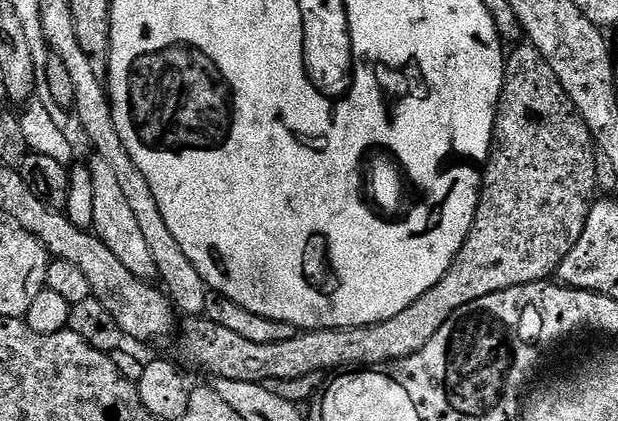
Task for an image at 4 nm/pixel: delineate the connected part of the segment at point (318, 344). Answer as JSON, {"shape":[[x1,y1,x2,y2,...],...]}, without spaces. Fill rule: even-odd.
{"shape":[[518,45,516,48,508,51,505,59,505,83,501,89,501,101,497,103,497,122,493,126,493,148,489,152,488,162,484,163,483,166,481,199,477,205,473,226,469,230,469,235,463,244,463,248,455,256,451,268,445,273,443,280,439,280,439,284,435,284,435,288,423,292,423,296,419,296,419,300,415,300,415,304,403,308,403,312,399,312,399,316,391,316,391,320,383,320,370,326,343,328,342,330,307,330,297,333,291,340,279,340,279,344,255,344,252,340,247,340,245,337,231,332,228,328,223,328,223,324,210,322,204,316,193,316,186,321,189,323,186,324,185,335,181,338,181,350,185,353,187,361,194,362,197,366,202,366,207,373,213,374,212,377,214,379,226,378,227,380,239,380,240,382,262,382,268,379,295,380,296,377,307,376,308,373,319,372,321,370,324,372,337,372,342,368,378,366,379,364,398,362,404,358,415,356,415,352,427,348,427,340,431,340,431,336,435,336,435,332,439,332,439,328,443,328,443,324,447,324,447,320,451,320,452,314,457,309,471,304,472,301,480,300,488,294,499,293,505,289,515,288,517,285,527,285,532,282,540,282,548,279,556,271,557,266,567,256,567,252,571,252,571,248,575,248,579,236,583,236,583,228,587,224,587,216,591,212,595,201,592,194,593,189,597,186,597,162,599,163,599,151,593,145,591,132,587,128,585,121,581,119,579,112,575,108,575,104,571,102,571,96,567,96,563,84,559,84,559,76,555,76,555,72,551,72,551,64,547,64,547,60,543,60,543,56,533,45]]}

